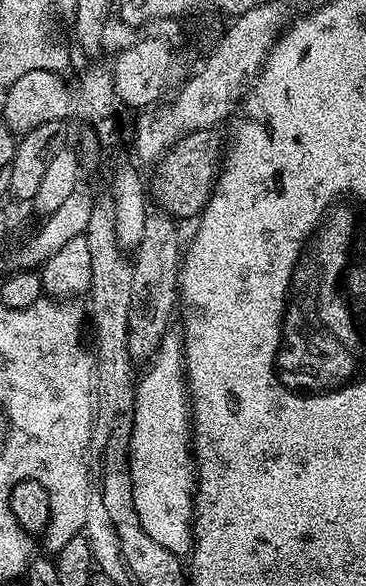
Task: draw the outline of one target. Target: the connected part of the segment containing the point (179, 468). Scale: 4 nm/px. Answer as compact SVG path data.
M168 334L164 341L158 346L158 350L147 361L144 377L139 377L136 385L136 409L134 410L134 430L132 439L134 441L134 464L137 469L148 472L148 516L146 512L146 524L149 529L154 530L154 535L158 543L166 546L170 551L177 554L188 554L192 551L192 517L194 515L194 493L196 490L196 465L194 463L194 449L191 445L192 433L190 431L190 393L186 387L186 377L184 375L184 346L179 335Z

